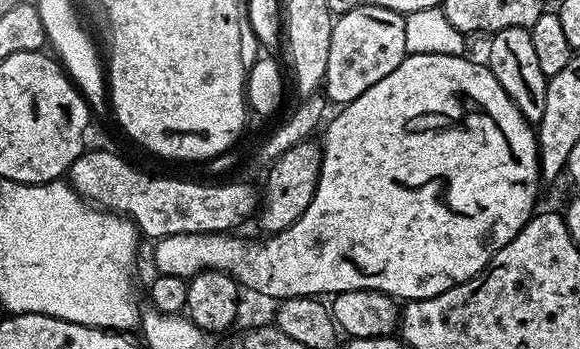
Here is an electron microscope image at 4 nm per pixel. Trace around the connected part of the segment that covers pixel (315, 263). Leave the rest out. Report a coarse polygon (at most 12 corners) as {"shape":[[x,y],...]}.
{"shape":[[409,53],[327,122],[264,241],[157,274],[264,297],[466,283],[534,216],[536,129],[487,64]]}

